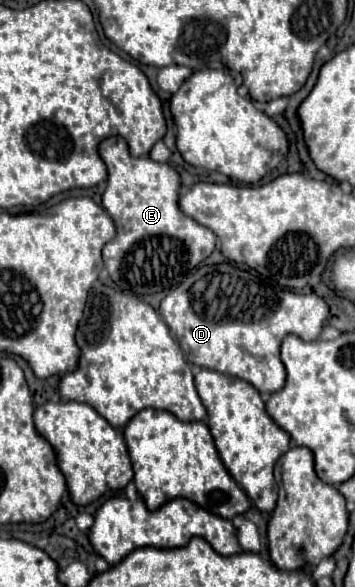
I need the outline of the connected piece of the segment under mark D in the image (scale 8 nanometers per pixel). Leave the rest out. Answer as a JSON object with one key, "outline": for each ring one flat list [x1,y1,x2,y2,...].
{"outline":[[218,263,206,265,196,269,188,275,170,295,164,297,160,303,160,315,176,335,182,345,186,359,194,365,208,367,232,377,240,377,252,383,260,393,274,393,280,391,286,383,286,369,280,359,280,345,282,339,290,333,302,337,304,341,314,341,324,329,324,323,330,315,328,303,310,293,292,293,286,289,272,289,272,287,258,287,258,283,250,277,250,273,234,263]]}

